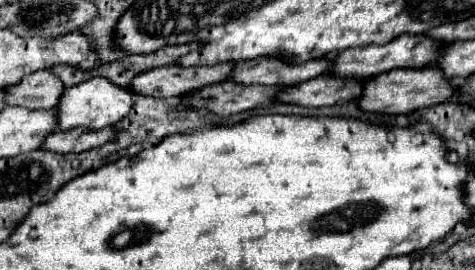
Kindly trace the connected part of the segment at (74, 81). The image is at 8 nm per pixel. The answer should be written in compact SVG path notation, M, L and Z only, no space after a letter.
M59 65L59 67L53 67L51 69L63 83L65 83L65 87L71 87L71 85L79 85L81 81L85 81L85 79L89 79L91 77L91 73L89 71L81 71L81 69L77 69L77 67L65 67L65 65Z

